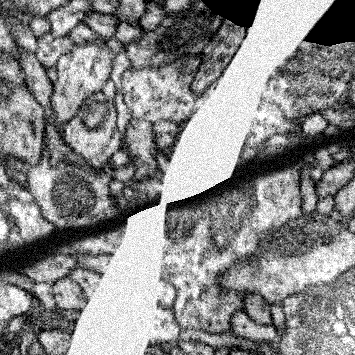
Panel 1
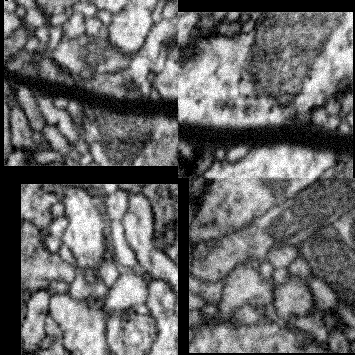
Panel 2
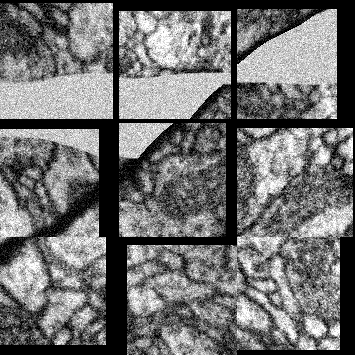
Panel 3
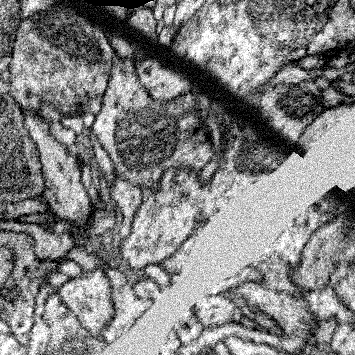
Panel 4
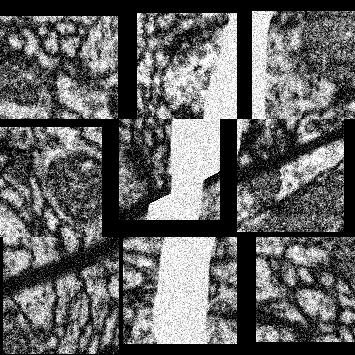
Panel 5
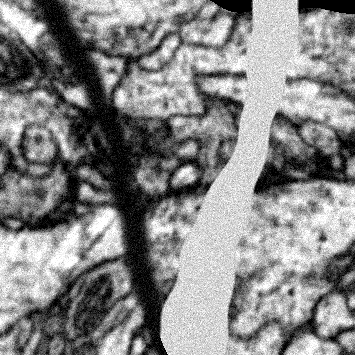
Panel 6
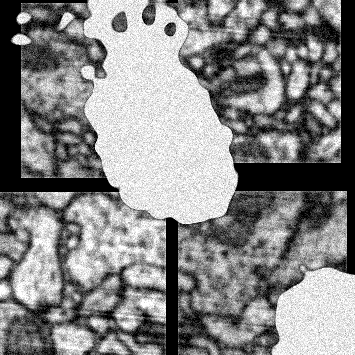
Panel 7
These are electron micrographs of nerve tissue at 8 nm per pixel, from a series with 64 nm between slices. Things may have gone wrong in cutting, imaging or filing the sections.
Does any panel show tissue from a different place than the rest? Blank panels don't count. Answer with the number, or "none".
6

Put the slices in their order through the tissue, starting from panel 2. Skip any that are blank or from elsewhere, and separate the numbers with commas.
2, 5, 4, 3, 1, 7

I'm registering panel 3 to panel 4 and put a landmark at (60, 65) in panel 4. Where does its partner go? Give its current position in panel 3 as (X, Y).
(1, 71)

